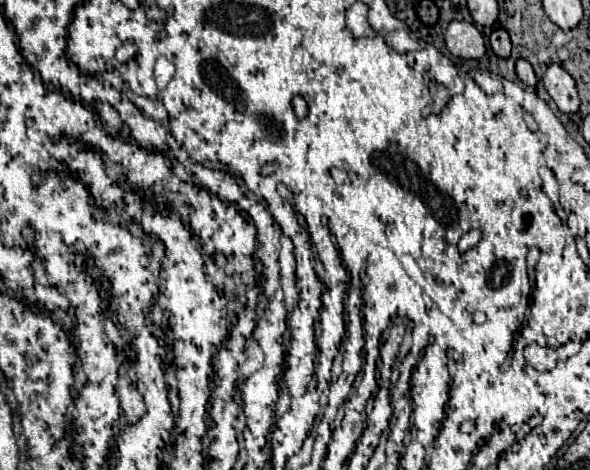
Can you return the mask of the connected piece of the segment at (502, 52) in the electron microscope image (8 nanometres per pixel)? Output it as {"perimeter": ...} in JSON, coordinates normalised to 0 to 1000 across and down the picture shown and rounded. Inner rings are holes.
{"perimeter":[[[853,60],[836,64],[829,85],[832,85],[836,111],[839,111],[846,123],[863,123],[863,115],[866,115],[866,85],[863,85],[863,72],[859,72]]]}

